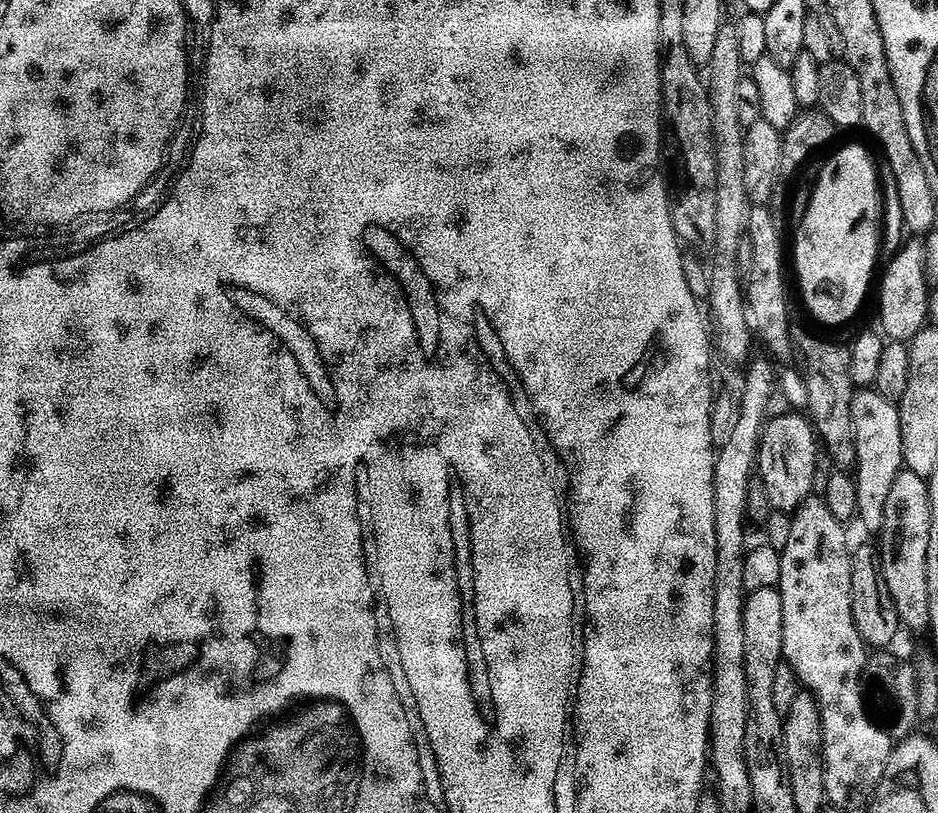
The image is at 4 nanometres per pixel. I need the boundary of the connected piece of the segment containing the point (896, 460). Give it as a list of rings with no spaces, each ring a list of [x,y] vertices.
[[[860,390],[852,400],[852,410],[856,426],[854,479],[858,506],[855,511],[860,515],[859,523],[863,527],[870,529],[873,534],[880,534],[884,531],[886,513],[894,500],[892,491],[896,488],[896,479],[900,471],[903,473],[906,468],[900,409],[897,401],[887,400],[881,392]]]

